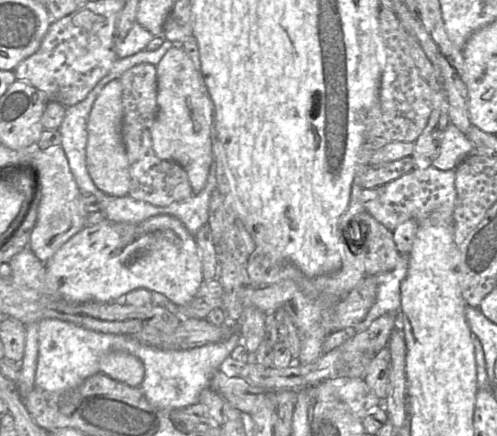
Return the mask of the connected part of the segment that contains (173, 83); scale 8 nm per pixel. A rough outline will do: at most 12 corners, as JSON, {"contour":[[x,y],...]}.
{"contour":[[185,50],[156,65],[155,154],[193,194],[214,162],[213,103]]}

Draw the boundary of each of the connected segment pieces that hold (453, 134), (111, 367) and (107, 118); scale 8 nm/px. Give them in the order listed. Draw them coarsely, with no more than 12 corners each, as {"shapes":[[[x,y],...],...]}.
{"shapes":[[[449,123],[432,165],[455,170],[473,152],[468,136]],[[126,352],[103,356],[99,371],[140,386],[143,363]],[[108,82],[87,122],[86,164],[104,193],[129,194],[122,84]]]}

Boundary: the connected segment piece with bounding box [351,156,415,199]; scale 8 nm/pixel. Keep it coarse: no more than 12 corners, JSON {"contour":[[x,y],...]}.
{"contour":[[411,156],[373,166],[359,164],[351,197],[414,169]]}

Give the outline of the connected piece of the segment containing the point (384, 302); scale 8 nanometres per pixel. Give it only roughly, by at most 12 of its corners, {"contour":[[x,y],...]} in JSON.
{"contour":[[404,259],[392,271],[375,275],[376,300],[353,328],[364,332],[376,318],[399,312]]}

